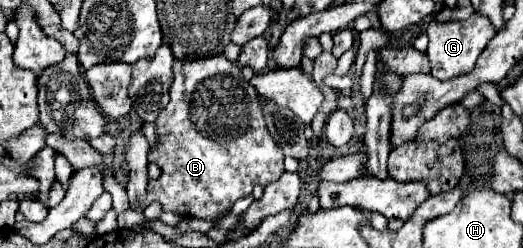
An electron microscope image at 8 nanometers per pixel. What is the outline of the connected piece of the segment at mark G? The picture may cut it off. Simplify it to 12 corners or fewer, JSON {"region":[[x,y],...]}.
{"region":[[487,16],[427,24],[431,74],[475,68],[495,36]]}

